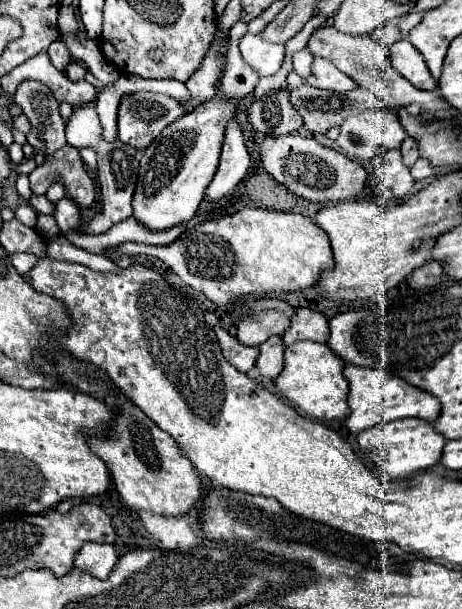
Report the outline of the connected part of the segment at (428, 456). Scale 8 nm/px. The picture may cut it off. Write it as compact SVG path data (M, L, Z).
M407 417L361 431L357 435L357 443L359 449L378 467L381 481L392 481L407 479L419 471L427 471L433 465L437 465L441 459L445 437L437 433L429 421Z

